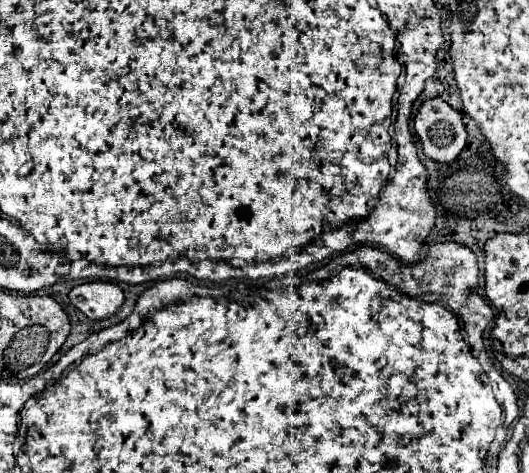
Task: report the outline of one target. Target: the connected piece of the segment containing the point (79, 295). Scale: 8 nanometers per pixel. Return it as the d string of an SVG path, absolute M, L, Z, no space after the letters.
M90 281L80 283L68 293L70 303L74 303L88 319L112 317L124 303L124 293L116 283L110 281Z

